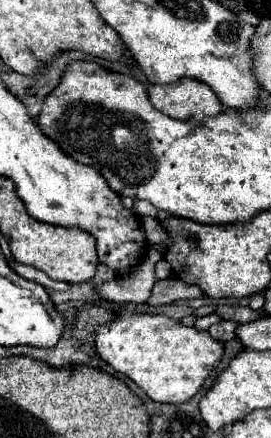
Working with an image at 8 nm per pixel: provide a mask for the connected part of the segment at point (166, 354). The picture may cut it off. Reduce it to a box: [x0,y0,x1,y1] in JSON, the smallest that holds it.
[95,314,223,404]

